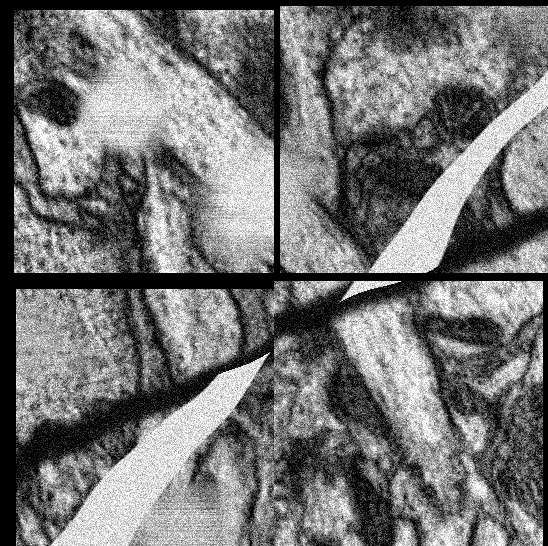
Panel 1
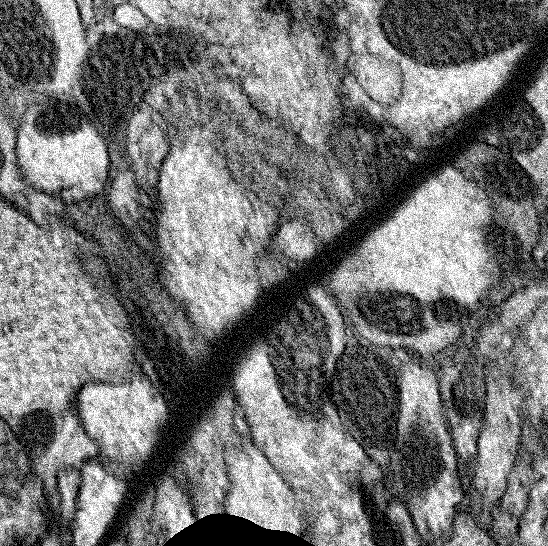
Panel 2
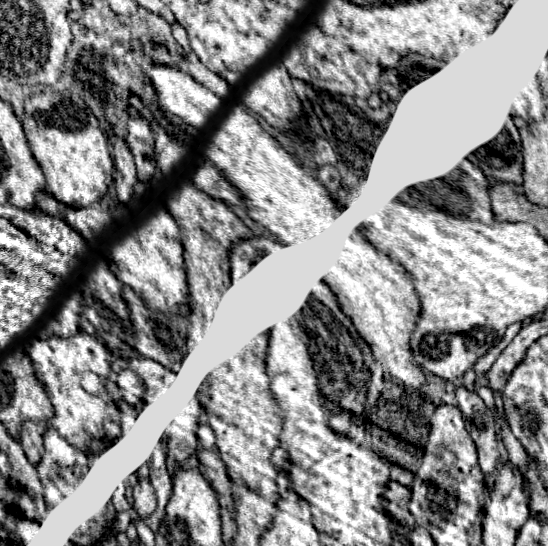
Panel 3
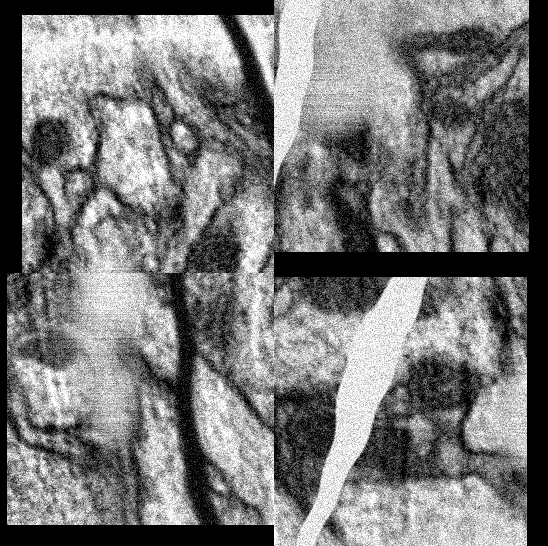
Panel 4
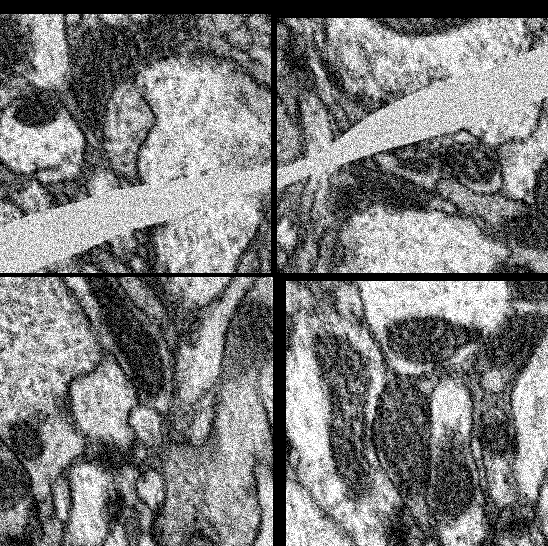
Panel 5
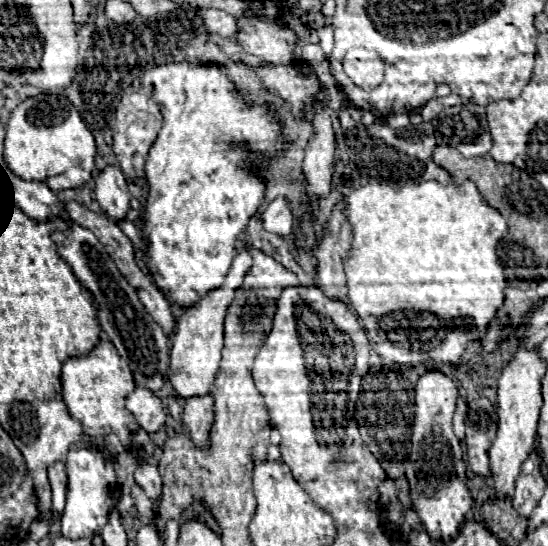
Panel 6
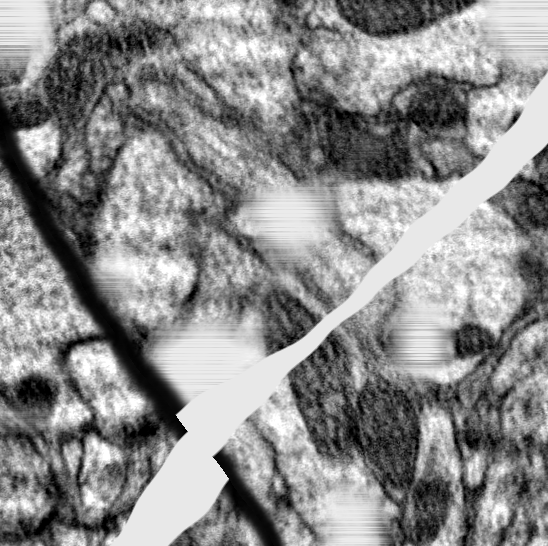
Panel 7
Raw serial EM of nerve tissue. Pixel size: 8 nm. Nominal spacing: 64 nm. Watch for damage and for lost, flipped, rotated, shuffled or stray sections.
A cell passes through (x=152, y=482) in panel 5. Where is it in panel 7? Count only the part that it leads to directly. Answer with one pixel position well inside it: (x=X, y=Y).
(x=160, y=452)

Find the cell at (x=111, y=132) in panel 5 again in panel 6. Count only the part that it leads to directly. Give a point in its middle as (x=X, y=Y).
(x=138, y=121)

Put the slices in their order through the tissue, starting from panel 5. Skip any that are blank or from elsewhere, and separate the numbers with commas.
5, 6, 2, 7, 3, 4, 1

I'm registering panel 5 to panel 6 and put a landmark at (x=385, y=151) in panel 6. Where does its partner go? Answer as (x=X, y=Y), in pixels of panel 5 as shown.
(x=391, y=177)

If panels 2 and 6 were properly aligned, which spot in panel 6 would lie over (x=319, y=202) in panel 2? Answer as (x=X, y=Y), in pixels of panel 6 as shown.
(x=298, y=184)

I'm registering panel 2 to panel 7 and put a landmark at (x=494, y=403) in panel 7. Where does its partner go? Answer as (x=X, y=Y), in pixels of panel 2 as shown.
(x=478, y=374)

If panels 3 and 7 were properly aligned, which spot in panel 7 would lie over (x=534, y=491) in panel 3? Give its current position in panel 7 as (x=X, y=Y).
(x=518, y=503)

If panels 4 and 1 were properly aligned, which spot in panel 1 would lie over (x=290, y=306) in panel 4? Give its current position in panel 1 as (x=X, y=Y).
(x=363, y=48)

